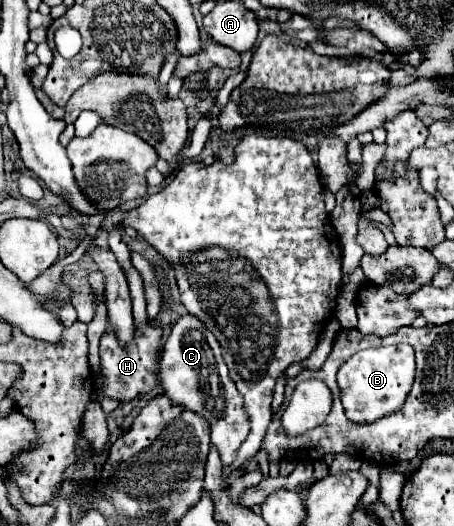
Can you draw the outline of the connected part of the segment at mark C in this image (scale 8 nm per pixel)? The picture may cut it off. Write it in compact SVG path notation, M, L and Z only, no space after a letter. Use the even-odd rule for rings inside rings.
M185 313L177 319L167 337L161 353L161 387L165 395L211 423L211 445L219 451L223 467L235 461L235 451L241 447L243 439L247 439L249 423L247 413L243 411L243 397L239 395L235 383L227 375L227 365L221 355L219 341L215 335L199 321L195 315Z

